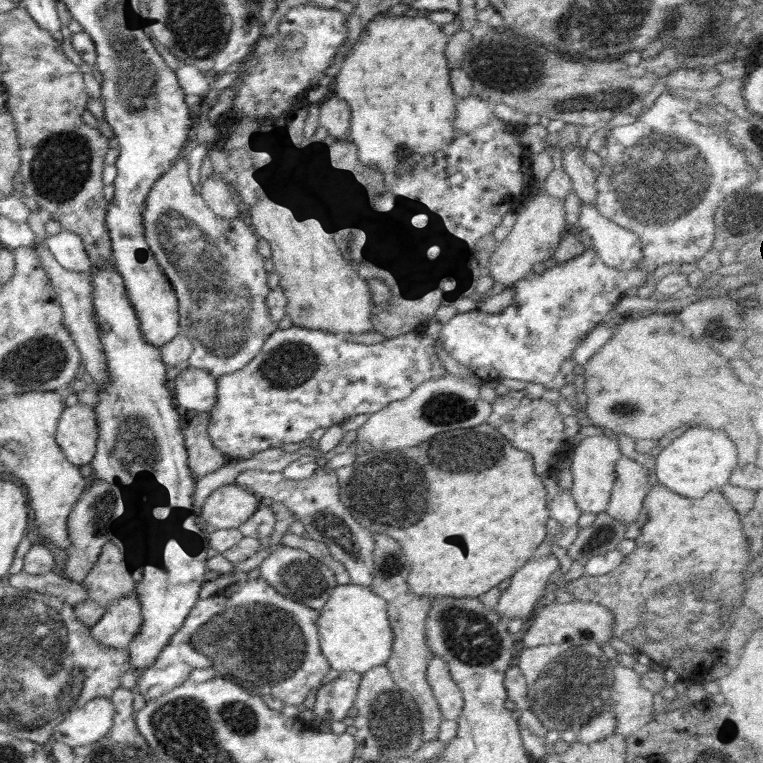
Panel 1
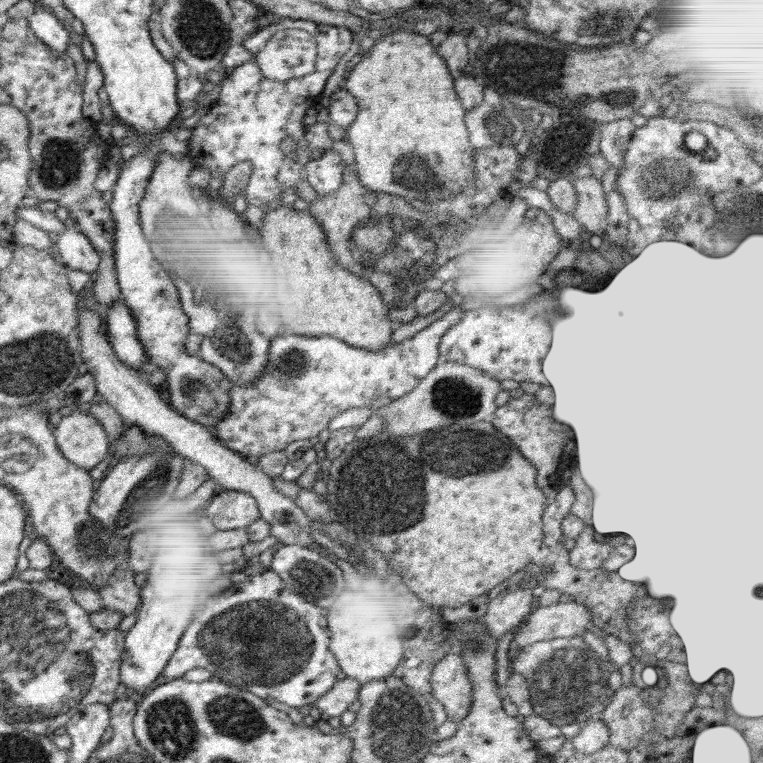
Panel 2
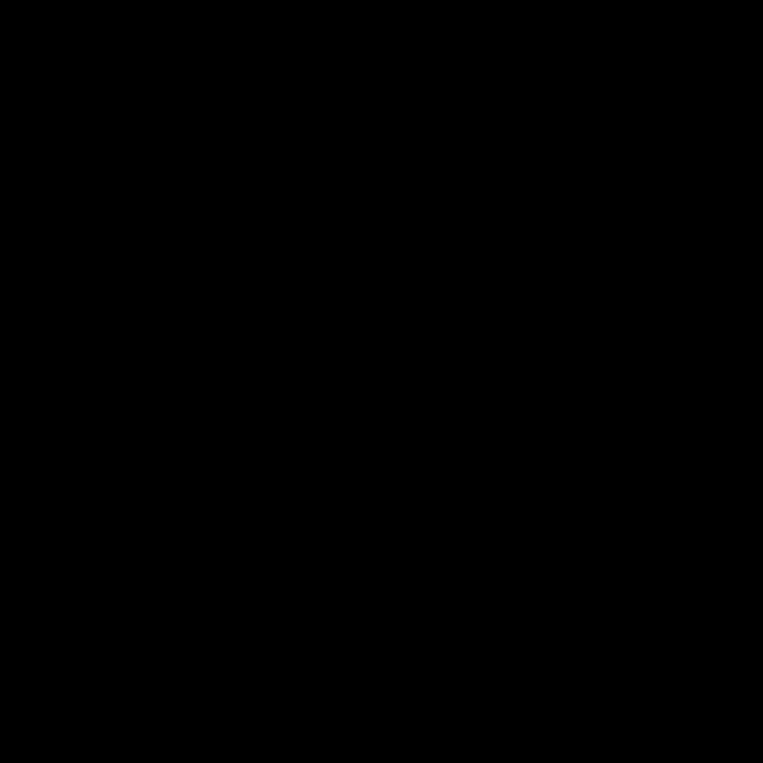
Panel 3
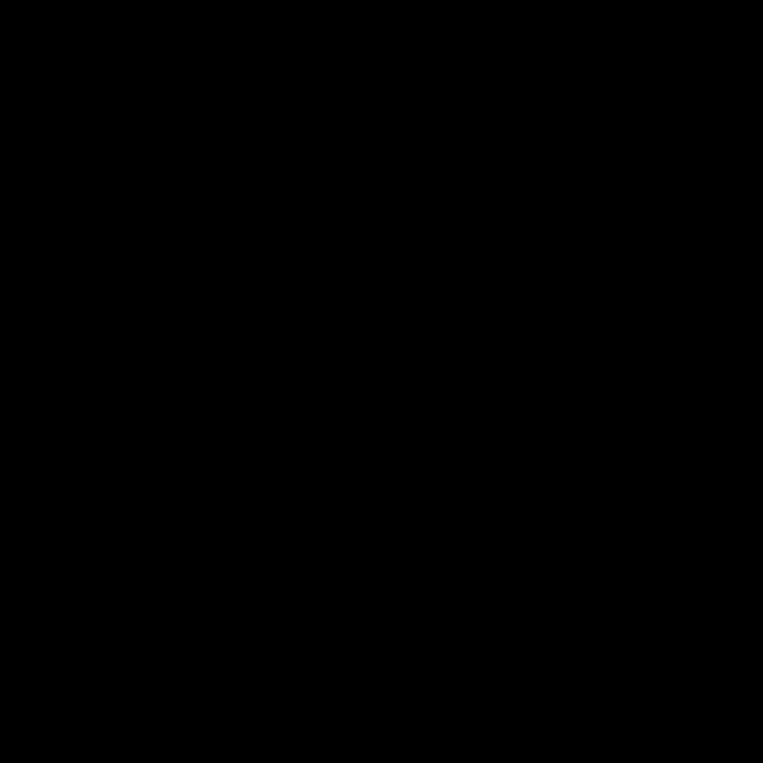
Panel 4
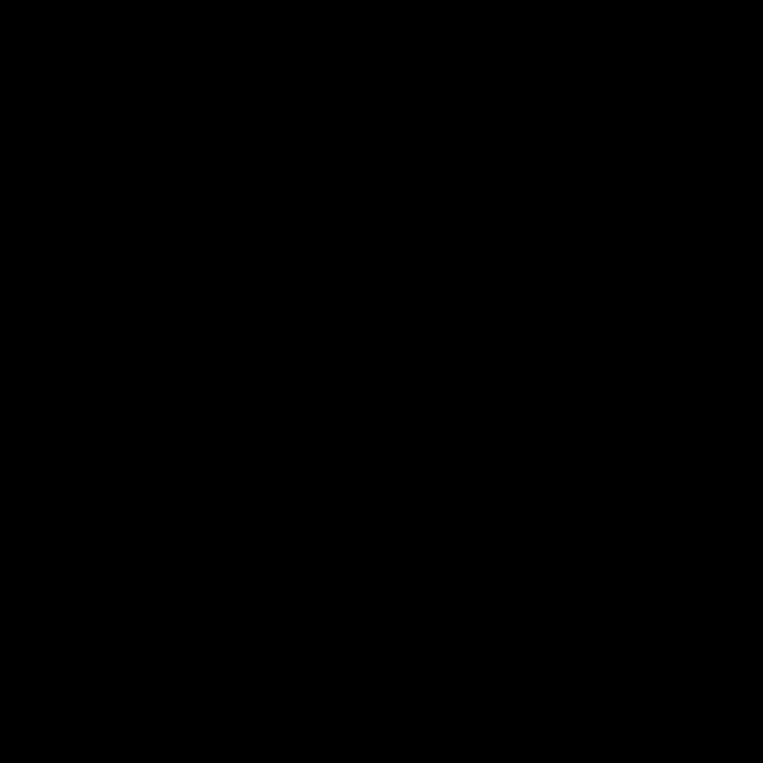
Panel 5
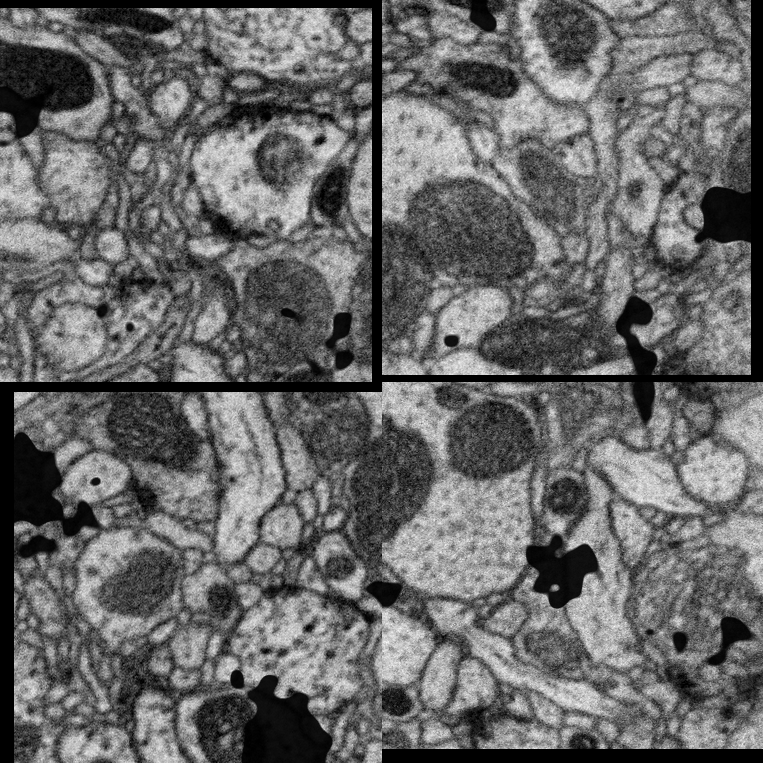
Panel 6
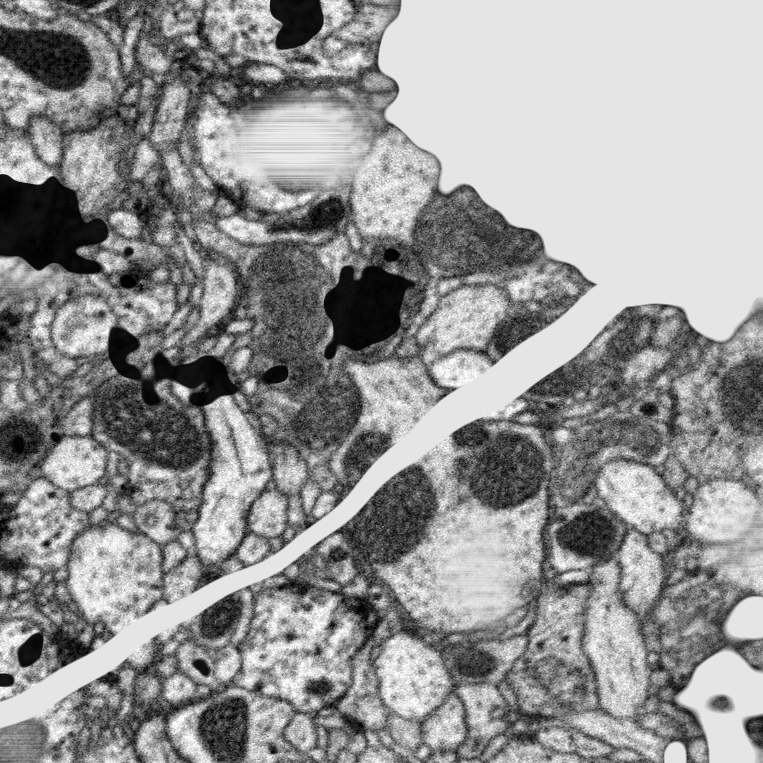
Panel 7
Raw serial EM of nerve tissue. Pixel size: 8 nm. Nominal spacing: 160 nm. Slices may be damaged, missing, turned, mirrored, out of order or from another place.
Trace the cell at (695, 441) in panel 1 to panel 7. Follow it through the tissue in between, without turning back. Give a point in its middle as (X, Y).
(724, 511)

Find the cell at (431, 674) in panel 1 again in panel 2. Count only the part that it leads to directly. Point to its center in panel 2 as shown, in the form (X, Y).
(451, 684)

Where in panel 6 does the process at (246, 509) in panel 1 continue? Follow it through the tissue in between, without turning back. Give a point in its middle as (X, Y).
(282, 528)

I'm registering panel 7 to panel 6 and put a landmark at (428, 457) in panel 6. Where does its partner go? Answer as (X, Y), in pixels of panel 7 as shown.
(435, 481)

